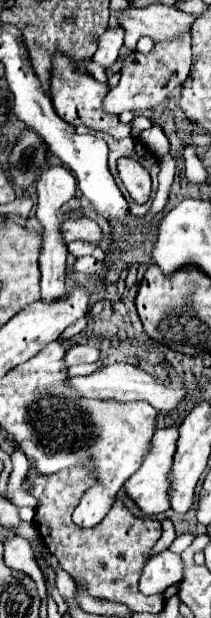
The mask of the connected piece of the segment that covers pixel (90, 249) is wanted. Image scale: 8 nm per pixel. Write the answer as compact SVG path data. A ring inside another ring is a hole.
M75 241L75 243L67 244L68 252L71 253L73 257L91 255L91 257L95 257L97 260L103 260L105 258L105 253L98 248L99 246L85 241Z

